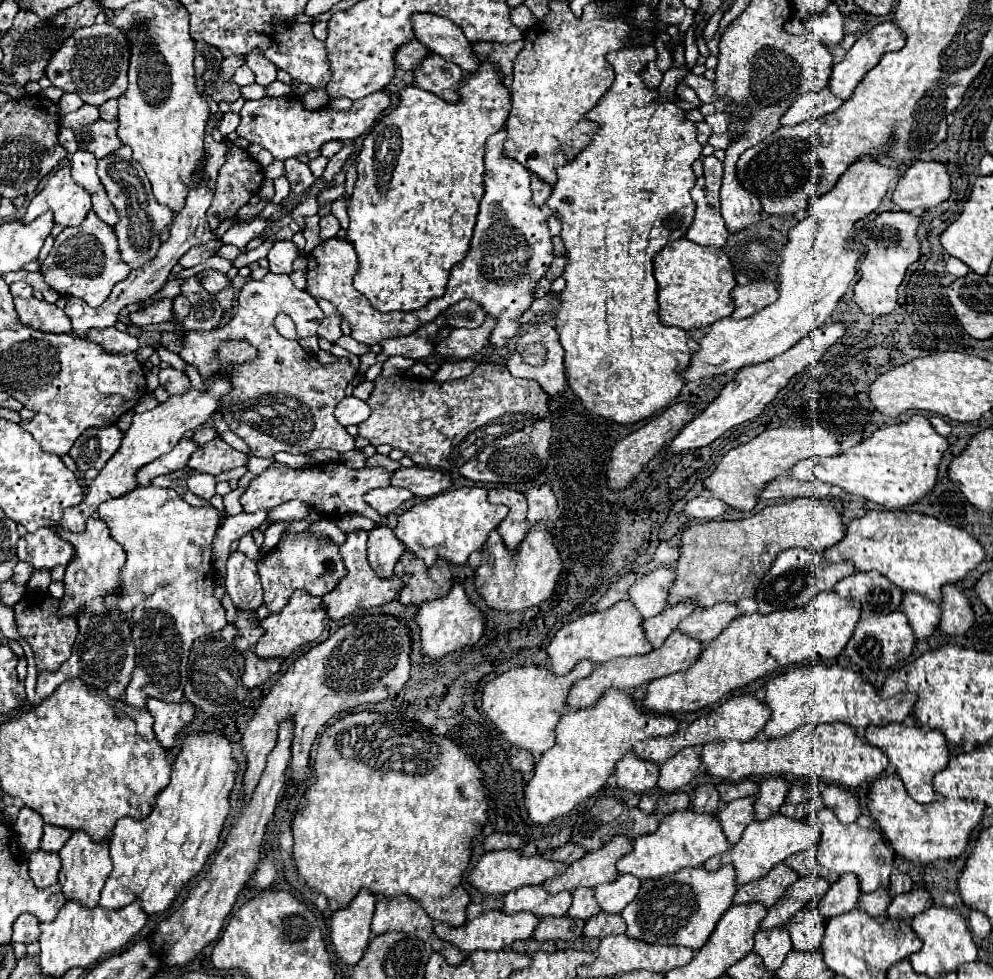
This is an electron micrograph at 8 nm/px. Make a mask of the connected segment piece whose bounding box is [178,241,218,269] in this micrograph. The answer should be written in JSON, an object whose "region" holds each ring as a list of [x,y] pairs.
{"region":[[[210,241],[210,243],[206,243],[206,245],[202,245],[202,247],[192,247],[178,263],[180,263],[184,269],[190,269],[190,267],[206,261],[208,257],[216,255],[216,249],[218,249],[218,241]]]}

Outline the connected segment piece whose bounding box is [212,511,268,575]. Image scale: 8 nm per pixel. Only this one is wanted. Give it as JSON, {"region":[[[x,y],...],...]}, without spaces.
{"region":[[[256,511],[256,513],[240,513],[234,517],[224,517],[212,543],[212,565],[216,573],[224,575],[226,571],[226,559],[230,555],[230,543],[238,541],[242,535],[258,529],[268,517],[268,511]]]}

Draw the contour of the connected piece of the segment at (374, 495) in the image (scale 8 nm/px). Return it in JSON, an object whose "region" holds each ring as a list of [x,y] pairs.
{"region":[[[384,487],[384,489],[374,489],[366,493],[366,503],[376,509],[380,515],[388,515],[394,509],[398,509],[404,501],[412,499],[414,495],[408,489],[398,489],[398,487]]]}

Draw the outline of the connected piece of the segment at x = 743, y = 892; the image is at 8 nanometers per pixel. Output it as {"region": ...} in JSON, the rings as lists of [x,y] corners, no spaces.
{"region":[[[780,863],[778,867],[774,867],[774,871],[770,871],[770,875],[754,881],[754,883],[746,883],[740,885],[738,895],[736,895],[736,903],[764,903],[768,909],[784,895],[786,887],[790,887],[800,875],[790,869],[788,865]]]}

